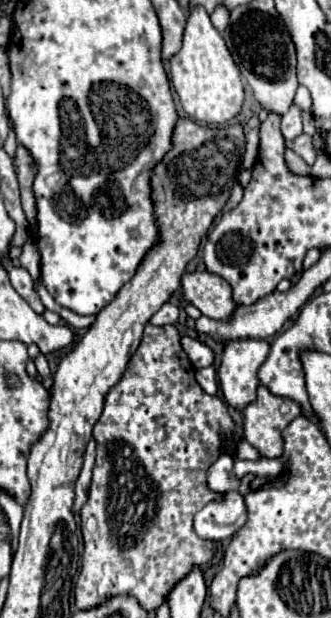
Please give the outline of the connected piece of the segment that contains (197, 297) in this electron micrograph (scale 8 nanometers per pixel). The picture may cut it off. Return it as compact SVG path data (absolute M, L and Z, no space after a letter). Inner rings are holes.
M195 271L183 275L183 297L195 305L209 319L229 319L229 311L239 307L233 303L233 289L225 279L209 271ZM199 287L205 287L199 293Z

